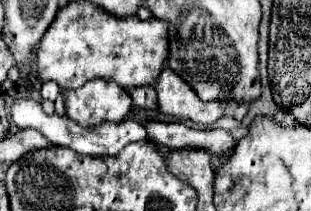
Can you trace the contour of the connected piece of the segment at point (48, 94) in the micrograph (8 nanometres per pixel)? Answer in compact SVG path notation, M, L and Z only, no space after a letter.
M44 81L44 83L42 83L42 87L40 87L40 93L42 93L42 99L54 101L54 99L60 95L60 87L58 87L58 83Z

